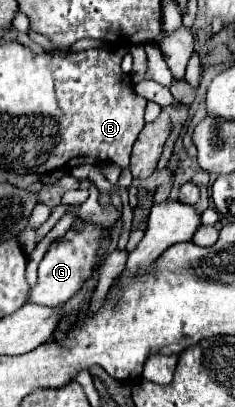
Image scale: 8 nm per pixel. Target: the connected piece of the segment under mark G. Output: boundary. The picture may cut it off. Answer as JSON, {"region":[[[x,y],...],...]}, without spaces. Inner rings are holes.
{"region":[[[84,223],[84,229],[80,233],[70,229],[64,237],[54,241],[50,245],[50,249],[46,251],[44,259],[40,261],[38,283],[30,289],[26,301],[36,303],[36,305],[58,305],[62,301],[68,301],[74,293],[78,293],[82,289],[82,285],[86,283],[86,279],[92,277],[92,273],[98,265],[96,263],[96,249],[98,249],[100,233],[102,233],[100,227],[96,227],[92,223]]]}

